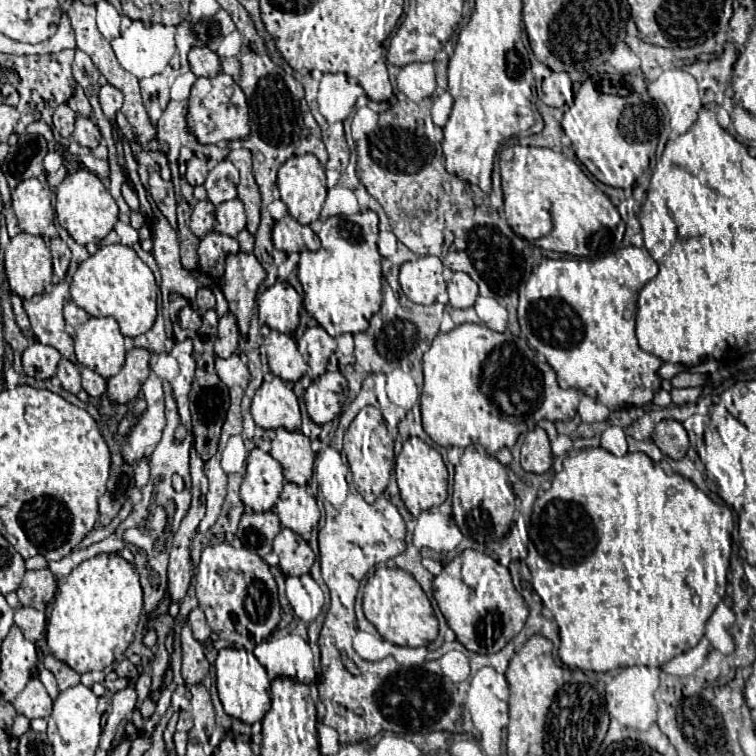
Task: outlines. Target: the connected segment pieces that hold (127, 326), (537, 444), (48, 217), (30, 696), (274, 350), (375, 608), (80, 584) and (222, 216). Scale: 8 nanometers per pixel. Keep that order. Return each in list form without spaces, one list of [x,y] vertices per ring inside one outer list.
[[[103,245],[83,261],[73,275],[71,297],[91,317],[115,317],[125,337],[143,335],[153,327],[157,317],[157,283],[153,271],[125,245]]]
[[[535,427],[527,433],[523,445],[521,445],[521,467],[525,471],[533,473],[545,473],[549,471],[553,461],[553,453],[549,447],[549,437],[543,429]]]
[[[41,179],[21,181],[11,191],[11,205],[19,219],[21,231],[31,235],[43,235],[55,219],[55,211],[51,207],[51,189]]]
[[[39,677],[29,679],[27,687],[15,697],[13,707],[17,709],[17,713],[25,715],[27,719],[35,719],[35,717],[49,717],[51,715],[51,707],[53,701],[47,695],[47,689],[43,687],[43,683],[39,681]]]
[[[271,331],[265,337],[265,351],[271,373],[285,379],[287,383],[295,383],[307,373],[307,363],[297,351],[297,343],[291,335]]]
[[[379,567],[367,579],[363,611],[369,623],[373,623],[379,635],[389,643],[401,647],[425,647],[437,639],[437,617],[433,613],[433,607],[419,583],[407,571]]]
[[[97,555],[71,571],[61,583],[47,621],[49,651],[77,673],[103,671],[121,659],[143,609],[143,591],[133,565],[121,555]]]
[[[239,199],[225,201],[215,209],[215,233],[237,237],[245,229],[245,211]]]

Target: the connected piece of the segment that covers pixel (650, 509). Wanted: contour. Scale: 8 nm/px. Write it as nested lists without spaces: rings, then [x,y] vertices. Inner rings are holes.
[[[603,447],[581,451],[577,455],[569,455],[563,459],[563,469],[555,473],[551,489],[543,491],[537,501],[529,523],[529,539],[533,541],[537,553],[543,557],[547,567],[529,567],[531,585],[541,597],[543,605],[553,613],[559,633],[559,659],[569,669],[595,671],[605,673],[617,667],[645,665],[645,667],[661,667],[669,663],[673,657],[693,649],[701,637],[705,635],[705,623],[713,615],[715,607],[723,601],[727,587],[727,571],[731,557],[731,531],[733,531],[733,513],[725,505],[713,503],[701,489],[697,489],[689,479],[681,475],[667,475],[659,465],[655,465],[645,453],[627,453],[623,457],[609,455]]]

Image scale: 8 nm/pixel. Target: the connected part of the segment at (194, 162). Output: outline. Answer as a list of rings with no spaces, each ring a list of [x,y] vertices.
[[[193,157],[189,163],[187,163],[187,173],[185,173],[185,179],[191,187],[197,187],[197,185],[203,185],[205,183],[205,177],[207,177],[207,163],[205,159],[199,159],[199,157]]]

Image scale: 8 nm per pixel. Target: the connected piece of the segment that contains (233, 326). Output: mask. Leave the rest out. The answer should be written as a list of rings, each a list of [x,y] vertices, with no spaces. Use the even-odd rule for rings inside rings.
[[[231,313],[219,319],[219,333],[215,341],[215,355],[217,357],[231,357],[239,345],[239,329]]]

